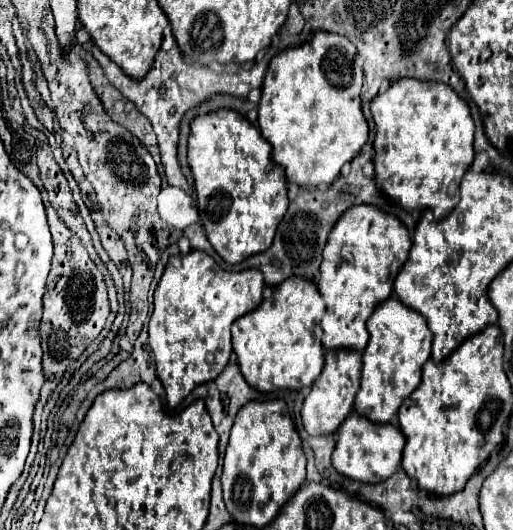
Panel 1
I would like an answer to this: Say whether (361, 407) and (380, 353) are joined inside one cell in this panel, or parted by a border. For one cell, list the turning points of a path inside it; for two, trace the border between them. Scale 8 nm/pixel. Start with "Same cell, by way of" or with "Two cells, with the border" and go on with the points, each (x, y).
Same cell, by way of (373, 398), (370, 373)

